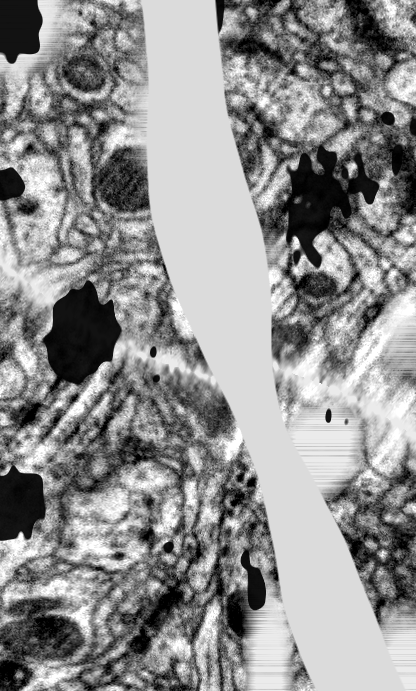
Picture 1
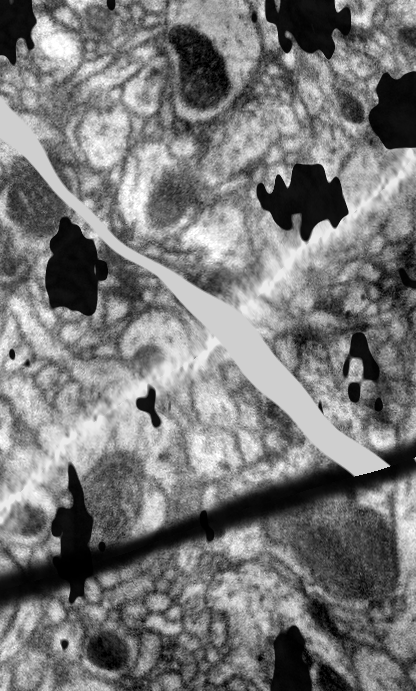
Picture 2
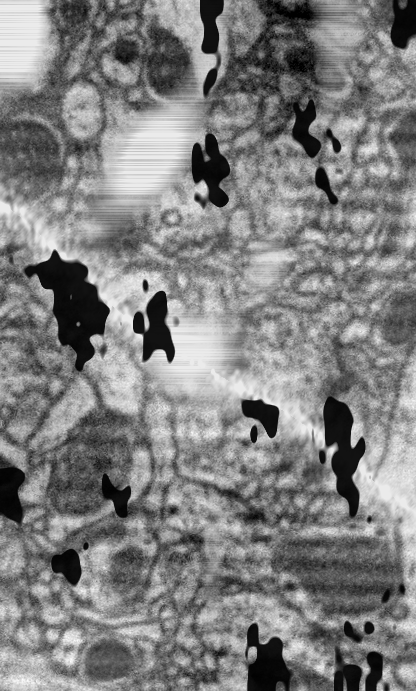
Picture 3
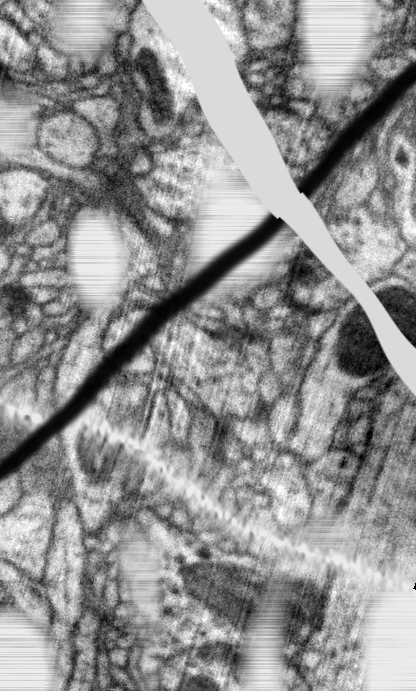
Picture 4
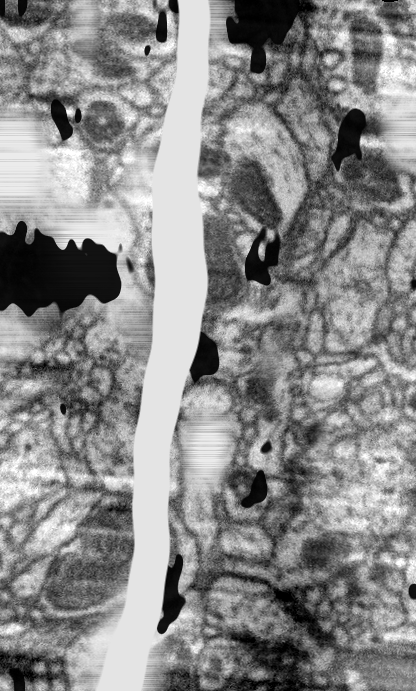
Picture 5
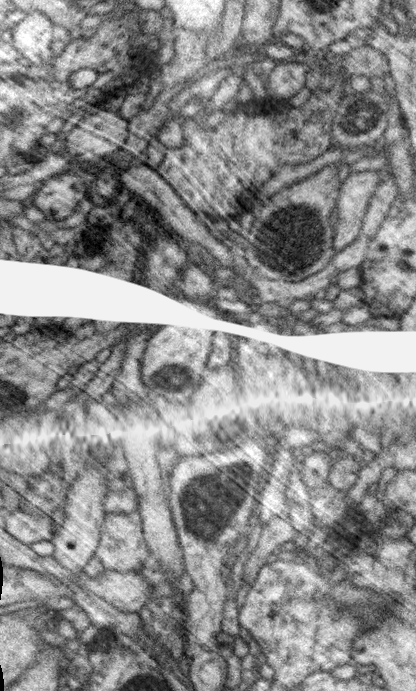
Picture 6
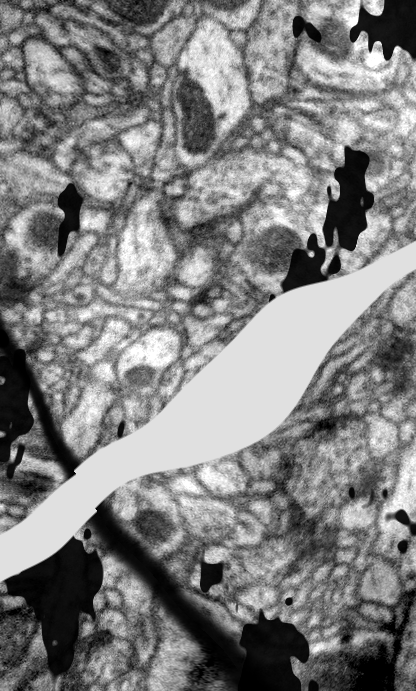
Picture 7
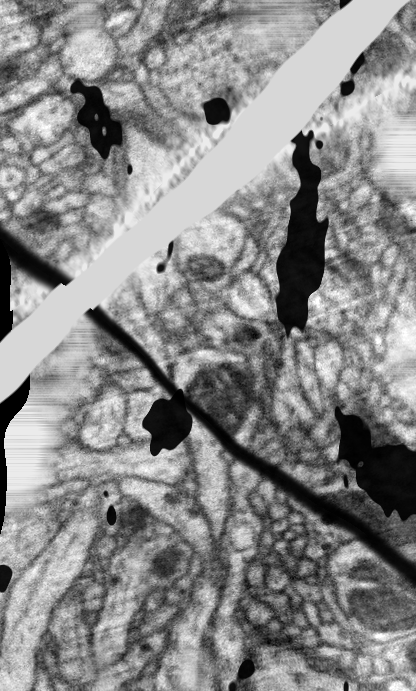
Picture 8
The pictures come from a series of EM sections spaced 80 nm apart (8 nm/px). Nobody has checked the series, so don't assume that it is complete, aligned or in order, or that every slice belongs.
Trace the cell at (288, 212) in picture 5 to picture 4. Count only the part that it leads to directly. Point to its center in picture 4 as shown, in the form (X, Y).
(171, 71)

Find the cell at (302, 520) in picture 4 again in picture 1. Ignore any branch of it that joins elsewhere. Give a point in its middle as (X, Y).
(5, 380)

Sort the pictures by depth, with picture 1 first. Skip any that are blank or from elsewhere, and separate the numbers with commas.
1, 6, 8, 4, 7, 2, 3, 5

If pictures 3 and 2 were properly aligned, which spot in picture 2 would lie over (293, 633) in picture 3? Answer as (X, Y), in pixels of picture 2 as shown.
(301, 610)

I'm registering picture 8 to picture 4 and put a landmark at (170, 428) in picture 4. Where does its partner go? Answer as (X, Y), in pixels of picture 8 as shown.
(298, 368)

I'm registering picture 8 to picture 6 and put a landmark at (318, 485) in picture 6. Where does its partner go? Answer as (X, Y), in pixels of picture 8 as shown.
(328, 383)

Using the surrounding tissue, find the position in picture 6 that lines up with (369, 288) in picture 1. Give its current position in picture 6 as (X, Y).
(114, 378)

